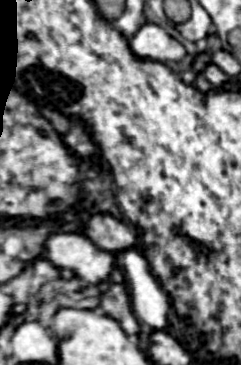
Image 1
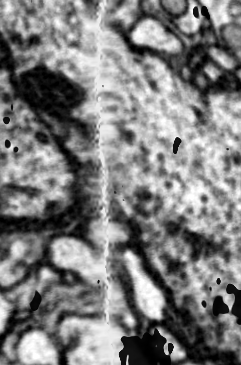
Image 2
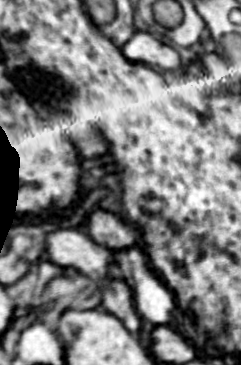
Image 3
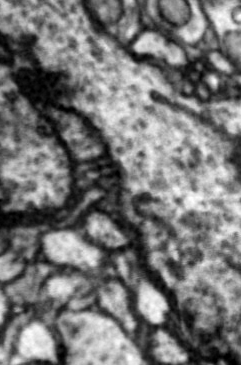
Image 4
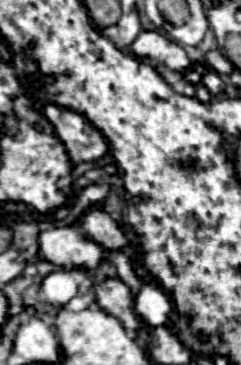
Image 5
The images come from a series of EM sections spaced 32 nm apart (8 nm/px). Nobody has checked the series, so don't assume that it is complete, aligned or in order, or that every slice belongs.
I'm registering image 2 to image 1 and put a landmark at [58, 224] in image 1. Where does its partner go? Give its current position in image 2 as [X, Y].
[59, 226]

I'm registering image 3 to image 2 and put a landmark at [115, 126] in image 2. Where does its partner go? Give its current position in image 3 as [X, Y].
[121, 127]

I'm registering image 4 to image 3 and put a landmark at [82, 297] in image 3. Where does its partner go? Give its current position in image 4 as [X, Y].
[78, 297]

